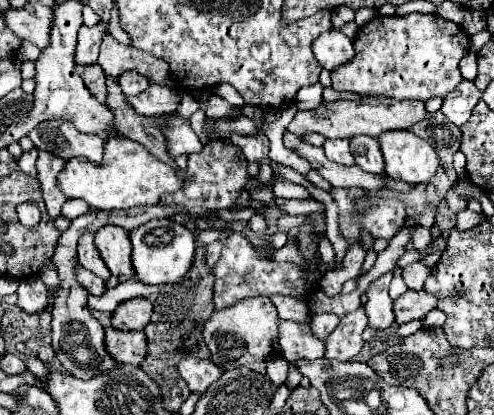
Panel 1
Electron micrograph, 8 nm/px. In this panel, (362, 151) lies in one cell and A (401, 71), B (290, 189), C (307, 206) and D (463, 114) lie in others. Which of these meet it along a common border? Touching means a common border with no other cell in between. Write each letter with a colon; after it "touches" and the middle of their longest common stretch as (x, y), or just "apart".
A: apart
B: apart
C: apart
D: apart

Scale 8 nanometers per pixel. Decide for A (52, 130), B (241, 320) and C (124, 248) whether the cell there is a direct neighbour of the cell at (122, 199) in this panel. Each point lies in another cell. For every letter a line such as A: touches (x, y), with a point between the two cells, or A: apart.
A: touches (88, 159)
B: apart
C: apart

